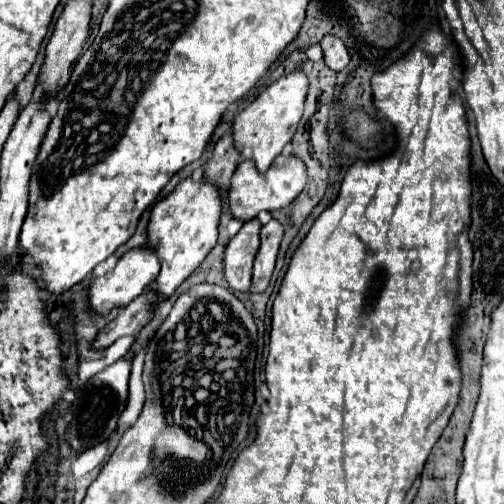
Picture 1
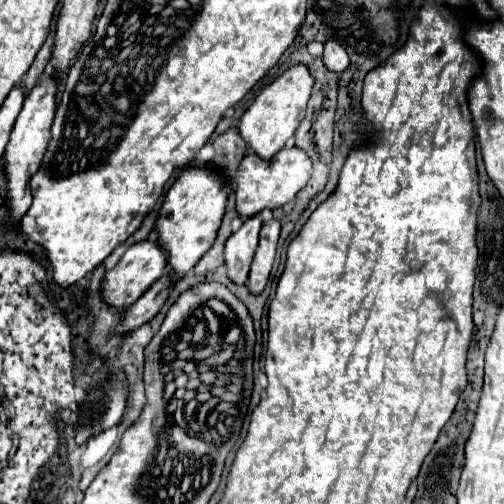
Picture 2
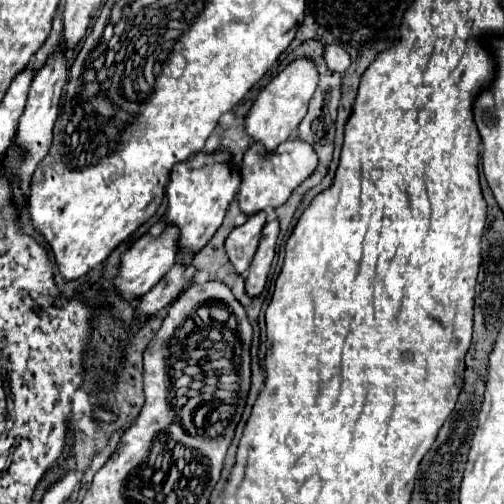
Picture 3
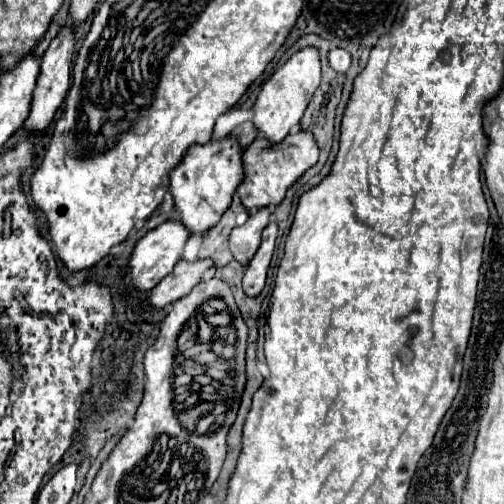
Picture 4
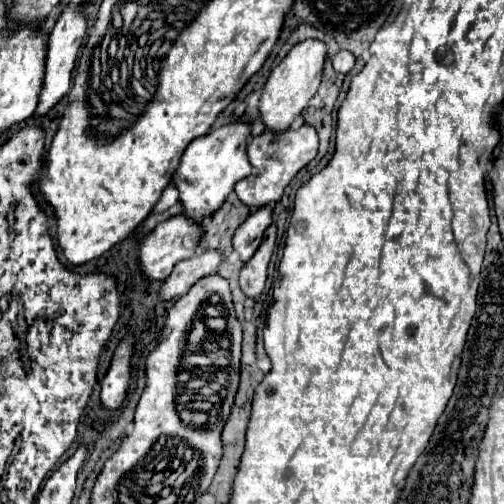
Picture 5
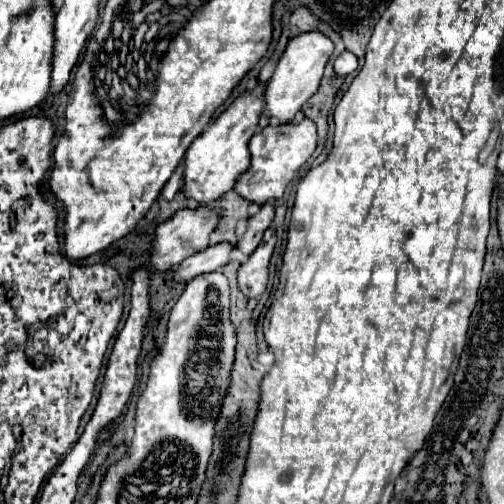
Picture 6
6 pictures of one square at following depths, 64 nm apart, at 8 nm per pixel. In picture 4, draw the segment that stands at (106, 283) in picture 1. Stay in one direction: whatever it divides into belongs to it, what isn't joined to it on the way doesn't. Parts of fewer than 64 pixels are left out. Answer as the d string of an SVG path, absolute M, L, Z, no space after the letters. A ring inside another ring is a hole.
M166 220L158 228L150 230L140 242L136 244L132 256L130 256L130 270L132 270L132 284L138 290L152 290L164 276L168 276L174 268L174 264L184 254L184 244L188 240L188 230L180 224L180 220Z

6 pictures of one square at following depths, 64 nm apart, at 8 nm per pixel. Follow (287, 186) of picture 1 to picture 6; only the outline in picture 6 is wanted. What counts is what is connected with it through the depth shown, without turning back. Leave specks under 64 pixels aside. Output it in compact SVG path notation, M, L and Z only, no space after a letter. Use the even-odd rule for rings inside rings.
M306 116L302 118L302 122L288 122L280 126L268 124L262 132L252 136L250 140L252 164L248 172L238 176L234 190L248 202L258 204L264 204L270 198L282 198L286 186L292 182L300 166L304 166L304 162L312 156L314 150L316 150L316 124L312 124L312 120L308 120Z

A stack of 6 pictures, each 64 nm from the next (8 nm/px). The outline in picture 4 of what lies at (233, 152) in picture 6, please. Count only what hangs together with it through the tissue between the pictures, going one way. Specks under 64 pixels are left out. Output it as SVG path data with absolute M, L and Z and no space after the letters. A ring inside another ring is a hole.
M234 136L210 140L206 144L194 144L192 148L188 148L184 160L170 172L168 192L174 196L180 220L190 230L190 234L206 232L220 220L224 210L230 206L232 196L240 180L244 178L242 152L244 150Z

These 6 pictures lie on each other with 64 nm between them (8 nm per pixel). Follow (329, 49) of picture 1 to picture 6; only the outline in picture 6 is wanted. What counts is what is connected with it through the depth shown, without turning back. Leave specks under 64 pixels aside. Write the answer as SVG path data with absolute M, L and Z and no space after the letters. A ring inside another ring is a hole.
M342 52L342 54L334 60L334 70L336 70L336 74L340 74L340 76L348 76L348 74L352 74L356 68L358 68L358 60L356 60L356 56L354 56L352 52Z

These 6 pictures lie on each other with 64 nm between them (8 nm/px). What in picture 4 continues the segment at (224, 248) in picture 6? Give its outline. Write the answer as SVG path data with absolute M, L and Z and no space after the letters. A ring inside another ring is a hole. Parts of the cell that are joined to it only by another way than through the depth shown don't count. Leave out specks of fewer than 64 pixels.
M204 258L204 260L194 260L194 262L188 262L188 260L180 260L172 274L168 274L150 294L150 304L156 306L156 308L162 308L166 304L172 304L176 302L178 298L186 296L190 292L192 286L196 286L202 276L206 272L214 270L214 260L212 258Z

